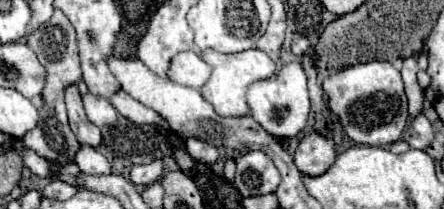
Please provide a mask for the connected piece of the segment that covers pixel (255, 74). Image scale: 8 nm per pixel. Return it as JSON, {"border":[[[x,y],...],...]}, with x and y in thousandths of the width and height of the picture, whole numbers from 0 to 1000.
{"border":[[[459,239],[455,287],[477,316],[477,364],[455,411],[450,440],[495,555],[554,555],[559,545],[559,488],[554,488],[559,411],[568,392],[613,373],[622,354],[622,306],[590,239],[550,239],[532,258],[495,258],[486,239]]]}

